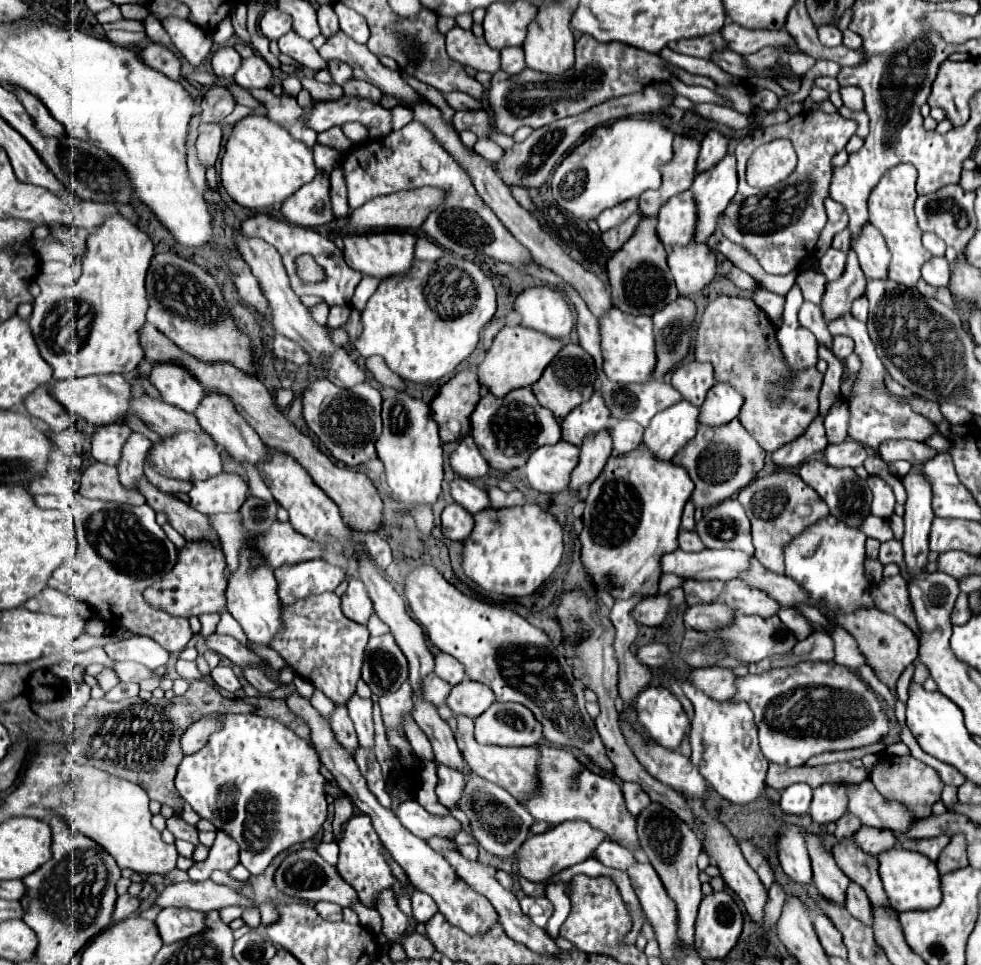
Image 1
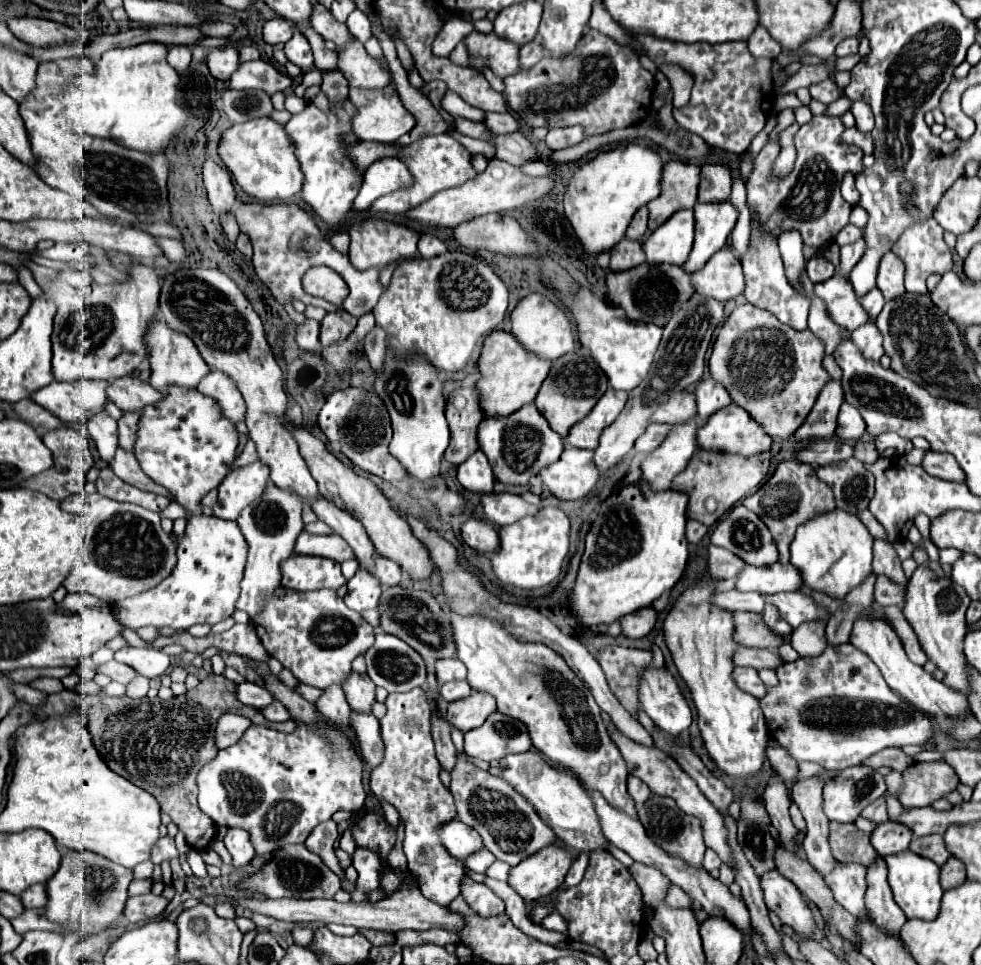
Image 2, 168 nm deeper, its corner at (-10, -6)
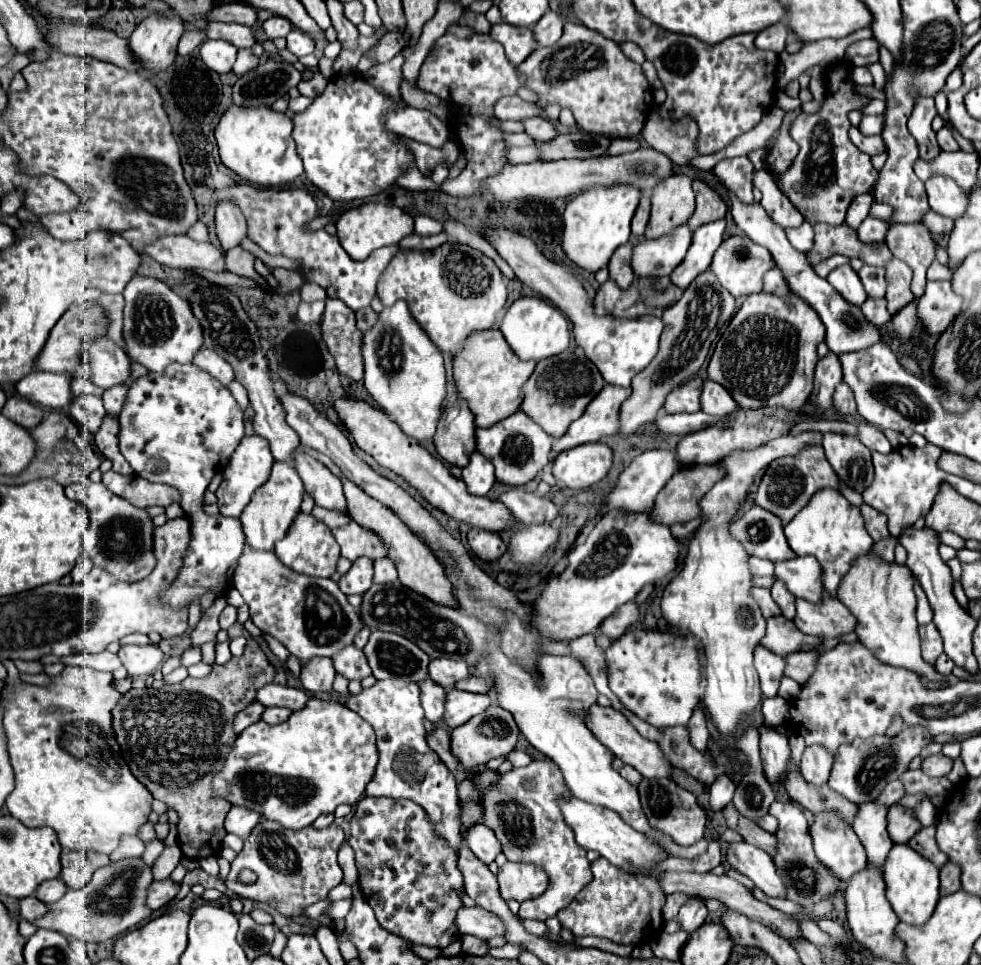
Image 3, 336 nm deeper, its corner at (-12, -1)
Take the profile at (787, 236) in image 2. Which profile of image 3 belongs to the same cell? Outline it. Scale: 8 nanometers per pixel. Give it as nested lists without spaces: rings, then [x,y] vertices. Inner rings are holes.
[[[757,171],[753,177],[753,185],[761,189],[763,197],[761,197],[761,205],[763,209],[769,213],[769,217],[783,229],[795,229],[801,227],[803,217],[797,213],[795,207],[791,207],[791,203],[787,201],[787,197],[783,197],[777,191],[777,185],[773,181],[773,175],[769,175],[767,171]]]

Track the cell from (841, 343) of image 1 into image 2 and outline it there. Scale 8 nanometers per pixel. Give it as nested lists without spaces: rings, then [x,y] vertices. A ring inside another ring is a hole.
[[[869,318],[857,330],[853,330],[851,332],[851,340],[867,358],[879,360],[883,356],[883,336],[881,336],[879,328],[875,326],[873,318]]]

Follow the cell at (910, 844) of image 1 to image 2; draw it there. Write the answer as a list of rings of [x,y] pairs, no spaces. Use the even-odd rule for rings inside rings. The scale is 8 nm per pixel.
[[[929,834],[929,836],[921,836],[921,838],[913,836],[909,850],[913,850],[915,854],[919,854],[923,858],[933,860],[937,866],[943,866],[949,858],[949,852],[945,850],[941,834]]]

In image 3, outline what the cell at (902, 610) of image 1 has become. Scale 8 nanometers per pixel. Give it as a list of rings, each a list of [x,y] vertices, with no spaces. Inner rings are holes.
[[[861,505],[861,513],[863,513],[863,519],[865,519],[865,527],[867,527],[867,533],[873,537],[873,541],[881,541],[881,539],[889,539],[889,531],[887,531],[887,517],[883,513],[879,513],[877,509],[869,507],[869,505]]]

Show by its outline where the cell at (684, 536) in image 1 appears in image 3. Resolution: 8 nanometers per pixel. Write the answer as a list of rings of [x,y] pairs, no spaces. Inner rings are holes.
[[[749,557],[749,569],[751,569],[751,575],[771,575],[773,573],[773,563],[765,561],[765,559]]]

